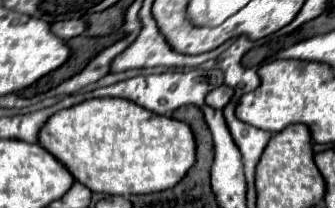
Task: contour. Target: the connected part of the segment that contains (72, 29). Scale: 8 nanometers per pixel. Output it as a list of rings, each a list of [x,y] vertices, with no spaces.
[[[74,19],[58,21],[58,23],[52,25],[52,33],[56,33],[56,37],[60,37],[64,41],[72,39],[72,37],[78,37],[80,33],[84,33],[84,29],[86,29],[86,23],[84,21],[74,21]]]

